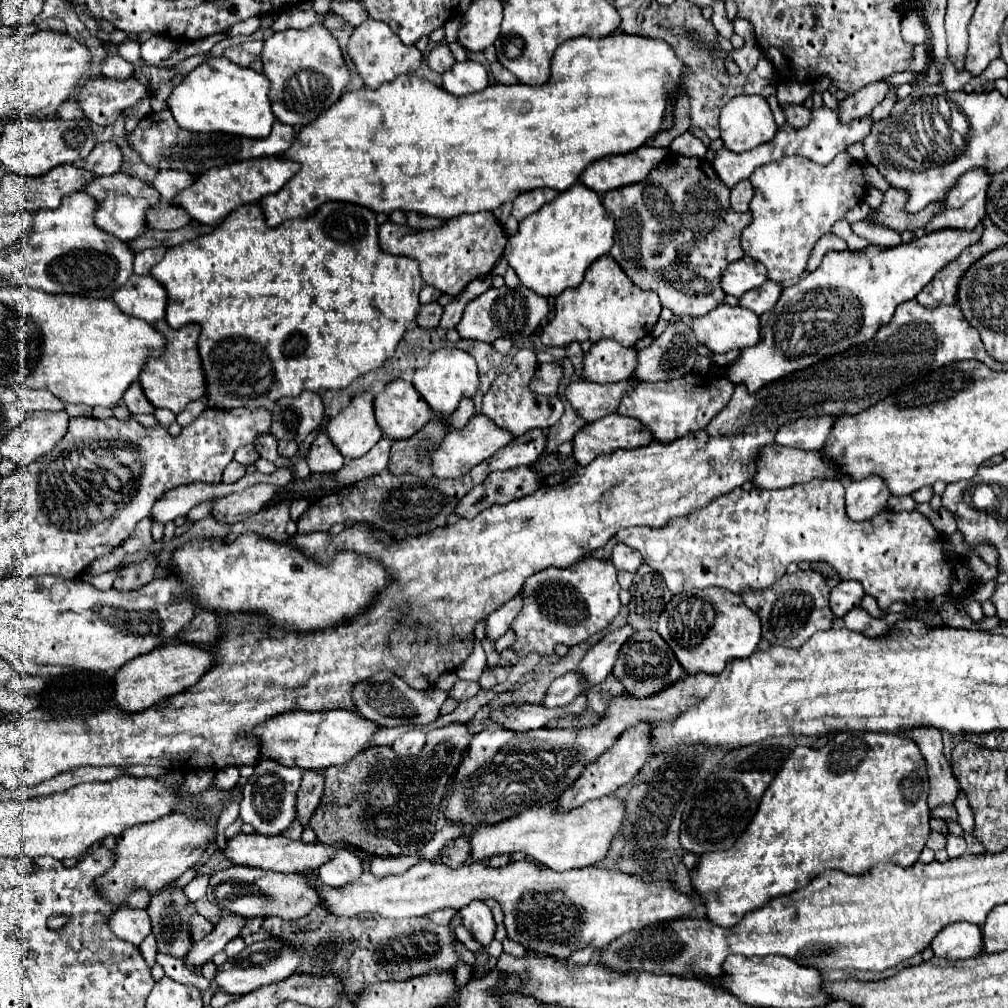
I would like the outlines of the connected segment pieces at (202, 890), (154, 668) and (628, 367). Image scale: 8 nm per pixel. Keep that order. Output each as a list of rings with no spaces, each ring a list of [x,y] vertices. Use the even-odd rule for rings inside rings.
[[[196,876],[190,884],[184,886],[184,894],[192,896],[192,902],[198,902],[200,898],[206,896],[206,888],[208,888],[208,876]]]
[[[174,642],[154,648],[154,652],[148,652],[146,656],[138,656],[126,664],[126,668],[118,668],[114,674],[114,702],[118,710],[132,714],[138,710],[144,710],[148,706],[154,706],[168,696],[174,696],[190,686],[194,686],[212,666],[214,656],[210,650],[186,644],[186,642]]]
[[[600,340],[584,354],[582,380],[588,382],[620,382],[628,380],[636,368],[636,350],[620,346],[614,340]]]

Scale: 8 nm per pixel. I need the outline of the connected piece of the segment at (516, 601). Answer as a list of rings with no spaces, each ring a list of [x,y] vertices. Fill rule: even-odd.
[[[514,596],[508,604],[498,608],[496,612],[492,612],[486,618],[486,634],[484,634],[484,638],[498,640],[502,634],[506,634],[506,630],[510,628],[510,622],[516,618],[520,608],[522,608],[522,598]]]

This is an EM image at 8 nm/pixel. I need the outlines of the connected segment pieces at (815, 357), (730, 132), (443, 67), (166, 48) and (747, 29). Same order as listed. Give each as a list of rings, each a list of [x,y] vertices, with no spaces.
[[[978,224],[974,230],[940,230],[924,234],[922,238],[910,244],[900,244],[896,248],[868,246],[858,252],[828,252],[814,272],[806,274],[798,284],[784,288],[778,304],[760,316],[760,342],[752,348],[740,350],[740,356],[728,364],[724,376],[736,384],[744,384],[748,392],[758,392],[762,386],[778,378],[784,378],[796,370],[804,370],[824,358],[830,358],[832,354],[870,340],[880,326],[892,320],[894,310],[900,302],[914,300],[916,294],[930,282],[930,278],[936,276],[936,272],[956,260],[964,248],[980,240],[982,230],[982,224]]]
[[[736,96],[720,112],[720,138],[732,152],[746,152],[768,142],[776,130],[764,96]]]
[[[446,44],[434,46],[434,48],[428,52],[428,56],[426,56],[426,64],[428,64],[434,72],[440,72],[440,74],[446,72],[446,70],[450,70],[454,62],[456,62],[456,60],[454,60],[454,56],[452,56],[452,52],[448,50]]]
[[[152,36],[142,44],[142,58],[146,64],[160,64],[162,60],[170,58],[172,50],[176,50],[180,44],[172,44],[166,36]]]
[[[736,18],[736,20],[734,20],[734,32],[736,32],[738,36],[742,36],[744,40],[750,40],[750,38],[754,38],[752,24],[748,24],[748,20],[740,20],[740,18]]]

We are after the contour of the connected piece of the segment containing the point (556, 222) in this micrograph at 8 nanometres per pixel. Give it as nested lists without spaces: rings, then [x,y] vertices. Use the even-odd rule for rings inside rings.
[[[578,182],[520,222],[518,232],[508,238],[504,258],[526,288],[540,296],[560,296],[562,290],[582,284],[586,268],[596,258],[608,254],[612,244],[614,216],[602,208],[600,196],[594,190]]]

